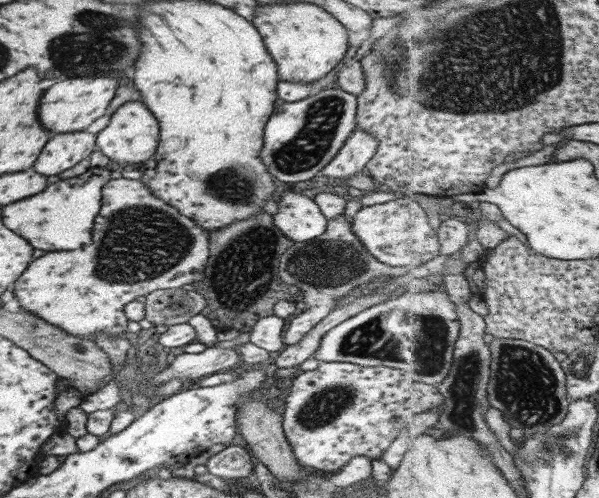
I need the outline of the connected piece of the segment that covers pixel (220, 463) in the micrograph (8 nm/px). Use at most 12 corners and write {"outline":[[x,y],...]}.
{"outline":[[241,442],[208,459],[208,473],[248,478],[255,459]]}

